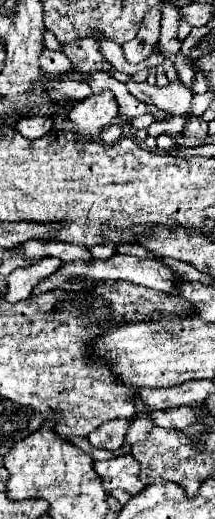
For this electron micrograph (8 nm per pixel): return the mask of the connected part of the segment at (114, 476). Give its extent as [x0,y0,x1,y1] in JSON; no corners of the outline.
[93,455,145,495]

